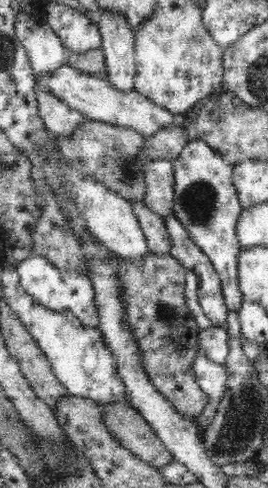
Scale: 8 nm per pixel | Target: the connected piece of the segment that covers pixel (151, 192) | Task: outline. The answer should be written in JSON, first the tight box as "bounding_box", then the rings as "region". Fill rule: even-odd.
{"bounding_box":[144,160,175,217],"region":[[[154,160],[144,165],[144,204],[161,217],[174,216],[175,168],[169,160]]]}

